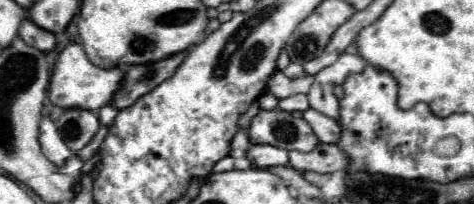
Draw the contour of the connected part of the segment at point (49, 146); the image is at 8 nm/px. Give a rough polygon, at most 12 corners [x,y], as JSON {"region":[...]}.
{"region":[[49,117],[41,119],[43,155],[63,165],[71,151]]}

